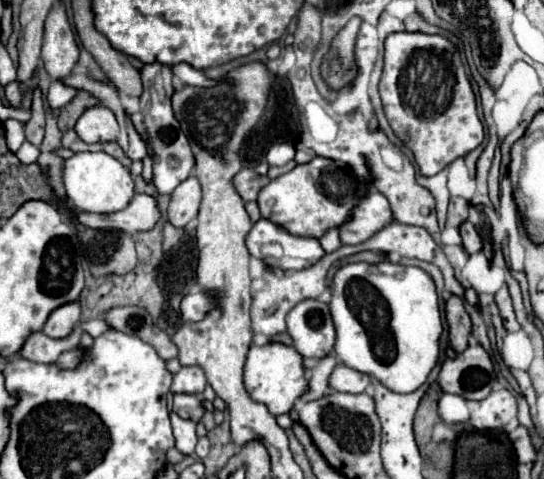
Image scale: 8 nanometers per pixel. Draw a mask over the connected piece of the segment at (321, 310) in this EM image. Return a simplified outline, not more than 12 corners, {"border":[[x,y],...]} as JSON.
{"border":[[305,299],[287,313],[287,331],[303,357],[333,351],[329,307]]}

